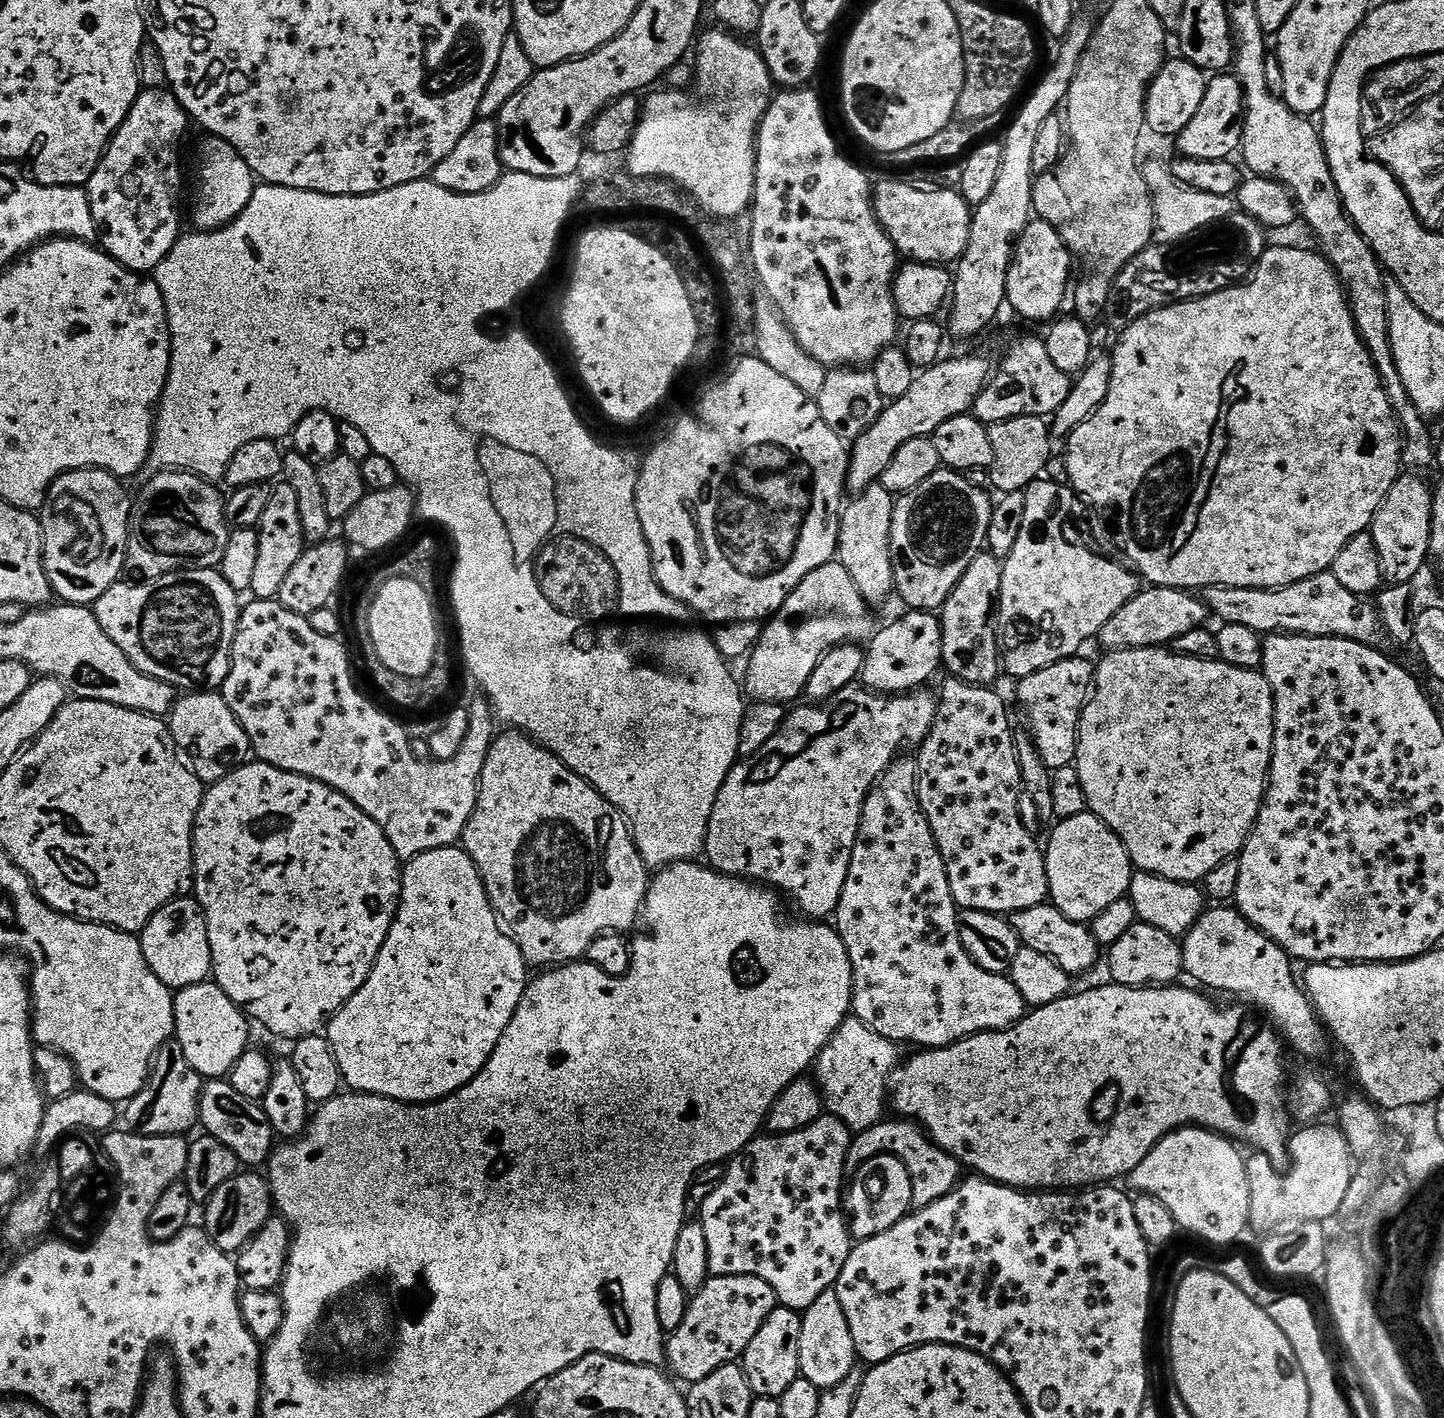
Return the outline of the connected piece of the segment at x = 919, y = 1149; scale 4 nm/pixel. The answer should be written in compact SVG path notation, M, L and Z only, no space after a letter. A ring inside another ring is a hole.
M885 1118L864 1132L855 1133L848 1151L848 1168L856 1170L867 1160L884 1153L898 1157L909 1171L913 1183L913 1209L919 1210L938 1202L938 1198L950 1194L961 1183L962 1165L949 1152L938 1147L919 1123L907 1118Z

